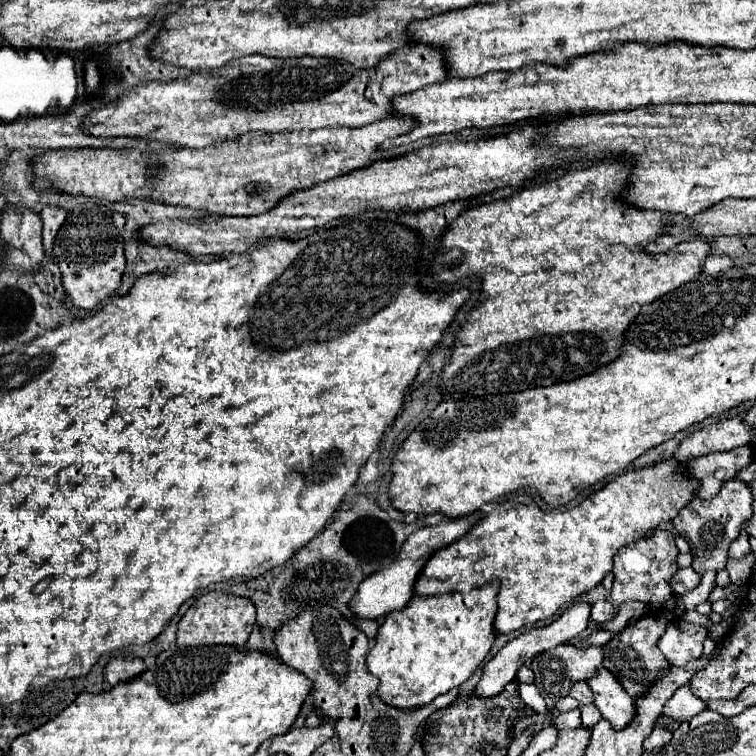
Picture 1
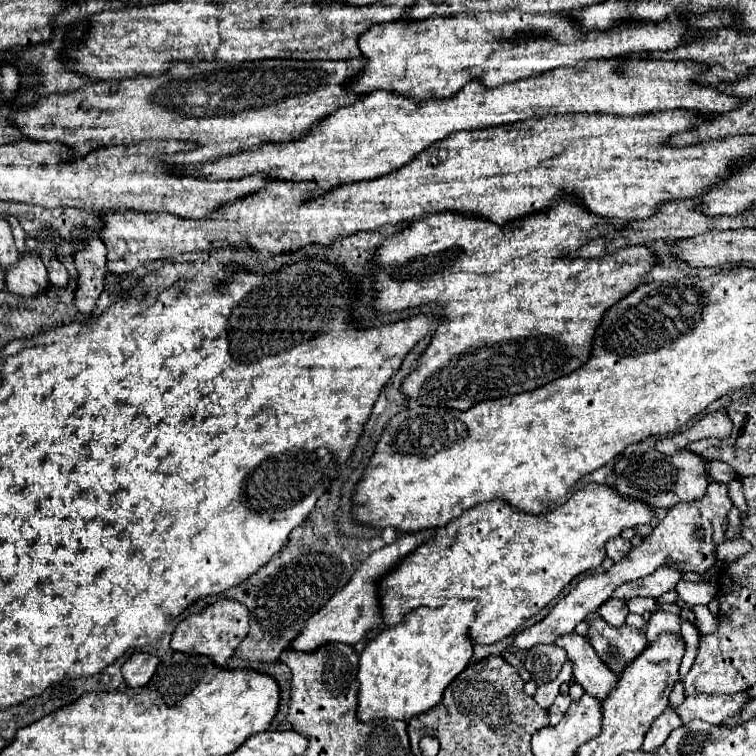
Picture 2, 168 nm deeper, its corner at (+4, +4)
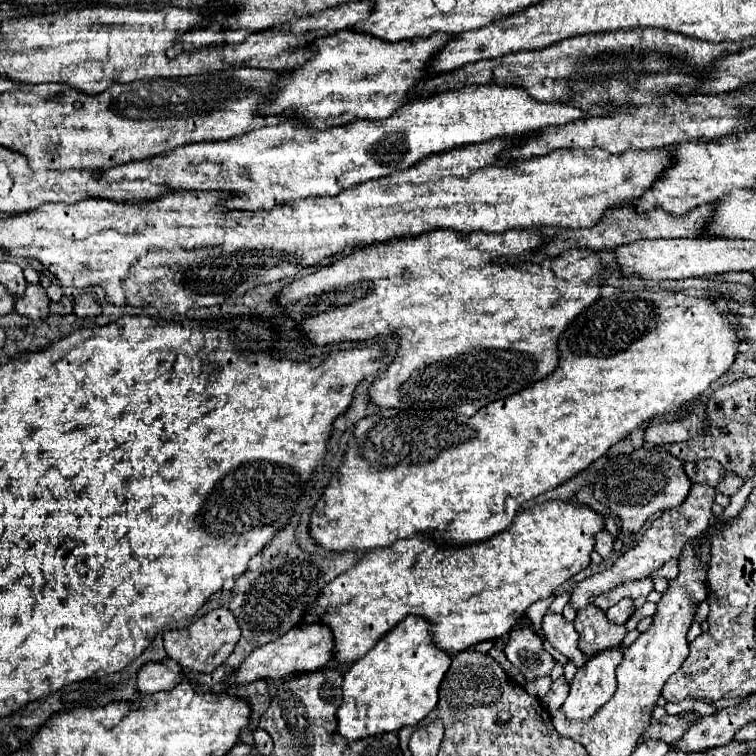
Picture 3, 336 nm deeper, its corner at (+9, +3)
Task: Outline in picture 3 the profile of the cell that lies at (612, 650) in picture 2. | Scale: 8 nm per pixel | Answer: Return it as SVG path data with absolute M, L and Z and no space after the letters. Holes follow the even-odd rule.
M588 604L586 608L580 608L574 620L574 628L580 636L578 648L586 654L592 656L596 652L622 646L622 638L626 636L626 628L612 624L606 618L606 612Z

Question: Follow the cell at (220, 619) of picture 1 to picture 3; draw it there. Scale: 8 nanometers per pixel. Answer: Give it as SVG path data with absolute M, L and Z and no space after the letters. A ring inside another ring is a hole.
M218 608L204 614L184 630L178 630L178 628L168 630L164 634L164 650L168 658L176 660L186 670L210 674L212 670L216 670L226 662L226 658L232 654L234 646L238 644L238 638L240 638L240 630L238 630L238 624L234 622L234 616L226 608Z

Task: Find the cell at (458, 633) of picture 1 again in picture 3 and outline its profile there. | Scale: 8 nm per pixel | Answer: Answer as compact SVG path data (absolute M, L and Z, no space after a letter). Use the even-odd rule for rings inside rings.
M406 616L366 656L344 674L342 704L336 710L338 734L354 742L366 736L416 726L438 702L438 686L450 666L450 654L432 644L432 628L424 618Z

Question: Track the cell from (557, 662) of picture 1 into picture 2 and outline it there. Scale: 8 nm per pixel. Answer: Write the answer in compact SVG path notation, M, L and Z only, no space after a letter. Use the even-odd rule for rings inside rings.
M535 645L527 651L525 669L531 673L531 679L537 685L553 681L565 663L565 649L557 645Z

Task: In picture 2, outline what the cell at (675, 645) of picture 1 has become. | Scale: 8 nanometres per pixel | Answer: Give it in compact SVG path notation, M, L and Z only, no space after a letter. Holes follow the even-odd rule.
M655 611L649 625L647 625L647 641L657 641L657 637L661 633L673 633L677 637L681 637L683 641L683 635L681 635L681 617L679 615L673 615L673 613L667 613L667 611Z

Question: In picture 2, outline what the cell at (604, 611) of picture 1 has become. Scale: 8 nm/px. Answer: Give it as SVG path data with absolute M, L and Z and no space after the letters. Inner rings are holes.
M607 599L599 609L597 609L599 617L603 617L603 621L607 621L609 625L615 625L615 627L621 627L625 623L625 617L627 617L627 609L625 609L625 601L623 599Z

